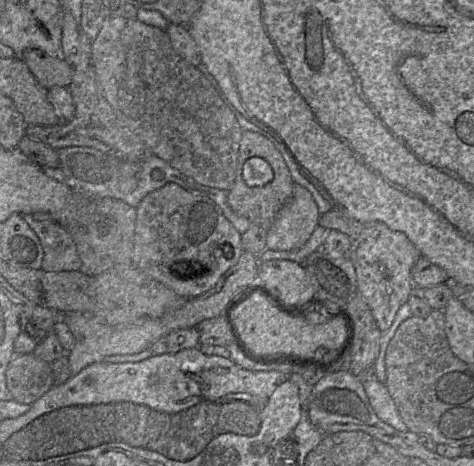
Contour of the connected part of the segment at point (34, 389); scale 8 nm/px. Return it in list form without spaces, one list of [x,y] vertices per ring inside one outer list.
[[[33,353],[15,355],[6,370],[6,383],[14,401],[32,405],[54,386],[52,366]]]

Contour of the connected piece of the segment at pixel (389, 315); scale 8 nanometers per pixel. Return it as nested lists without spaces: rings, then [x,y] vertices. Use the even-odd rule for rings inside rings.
[[[383,222],[363,223],[358,235],[355,238],[350,238],[350,242],[351,247],[347,257],[353,263],[356,271],[357,293],[370,307],[380,331],[387,331],[400,306],[407,303],[409,297],[416,292],[411,270],[421,254],[403,232],[393,231]]]

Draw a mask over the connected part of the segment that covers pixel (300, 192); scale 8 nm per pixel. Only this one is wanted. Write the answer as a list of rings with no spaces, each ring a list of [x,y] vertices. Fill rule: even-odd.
[[[294,182],[291,199],[279,211],[267,232],[266,248],[289,251],[302,247],[318,226],[319,217],[311,193]]]

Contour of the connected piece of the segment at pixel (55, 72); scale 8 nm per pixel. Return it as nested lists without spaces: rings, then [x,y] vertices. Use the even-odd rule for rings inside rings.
[[[36,48],[28,49],[20,56],[35,78],[45,88],[68,87],[71,83],[73,68],[65,59],[52,57]]]

